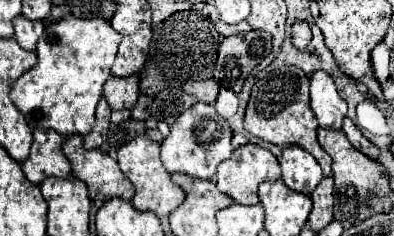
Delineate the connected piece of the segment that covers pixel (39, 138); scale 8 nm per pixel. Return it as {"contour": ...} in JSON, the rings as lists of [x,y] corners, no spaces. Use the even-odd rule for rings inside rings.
{"contour":[[[35,129],[31,155],[21,163],[25,177],[39,185],[47,177],[69,177],[71,165],[61,151],[63,137],[51,129]]]}

